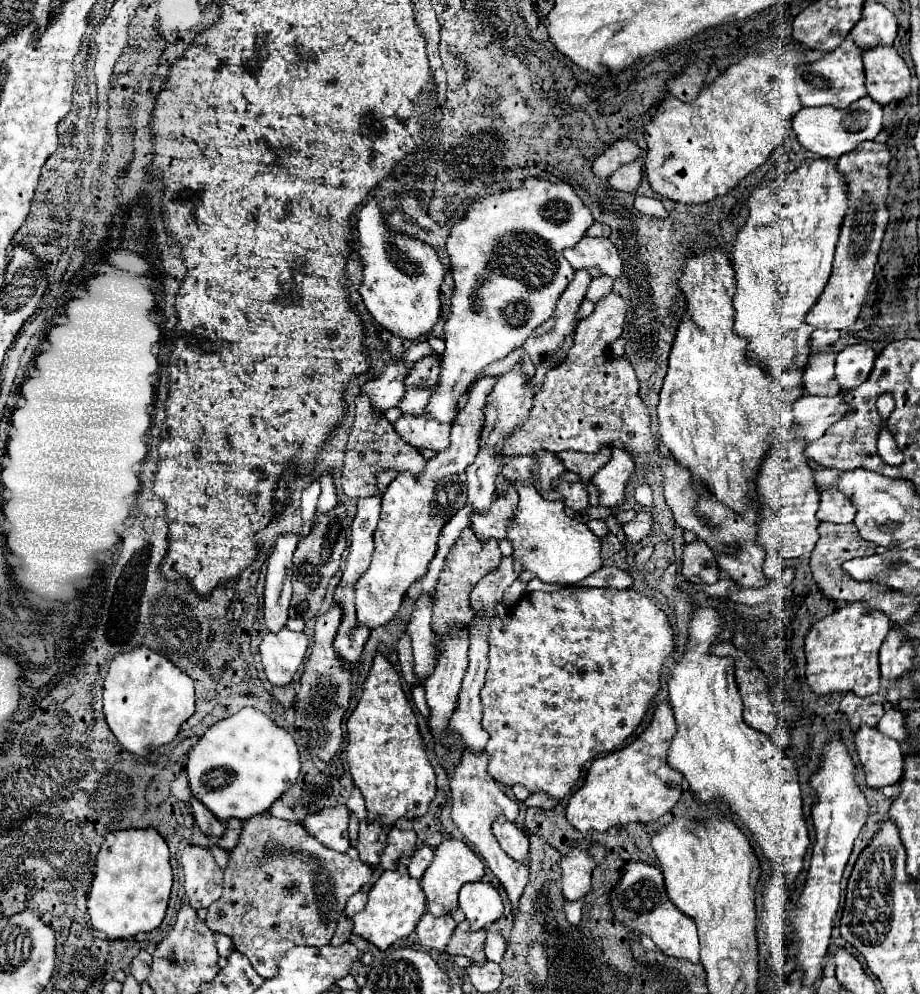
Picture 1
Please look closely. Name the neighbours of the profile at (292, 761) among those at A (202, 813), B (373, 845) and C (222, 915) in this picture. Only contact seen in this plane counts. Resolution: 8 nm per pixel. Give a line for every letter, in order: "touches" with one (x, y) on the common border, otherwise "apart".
A: touches (207, 809)
B: apart
C: touches (255, 815)

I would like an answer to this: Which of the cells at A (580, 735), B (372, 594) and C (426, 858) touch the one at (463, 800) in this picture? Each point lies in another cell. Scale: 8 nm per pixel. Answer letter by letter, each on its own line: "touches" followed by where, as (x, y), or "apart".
A: touches (487, 767)
B: apart
C: apart

